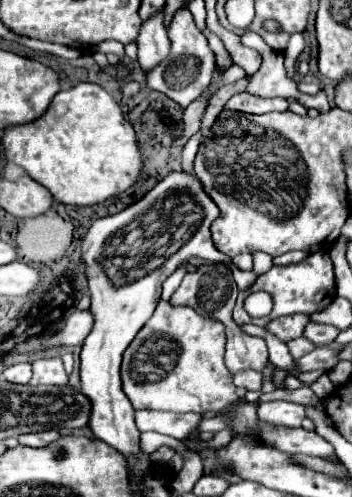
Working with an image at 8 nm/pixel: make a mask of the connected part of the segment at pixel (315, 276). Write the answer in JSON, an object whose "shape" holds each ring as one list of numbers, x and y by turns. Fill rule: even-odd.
{"shape":[[321,250,321,252,315,252,315,254,309,254,303,262,299,264,291,264,291,266,273,266,267,274,259,276,257,282,239,292,239,298,237,298,237,304,235,304,235,310,233,310,233,320,243,326,243,324,255,324,255,326,267,326,271,320,279,318,279,316,287,316,287,314,295,314,295,312,303,312,303,314,311,314,311,312,317,312,317,310,323,310,331,304,331,300,335,298,335,274,333,274,333,262,329,258,329,252],[259,290,265,290,273,296,275,300,275,306,273,306,273,312,265,318,251,318,245,308,243,308,243,300,251,294,251,292,259,292]]}

